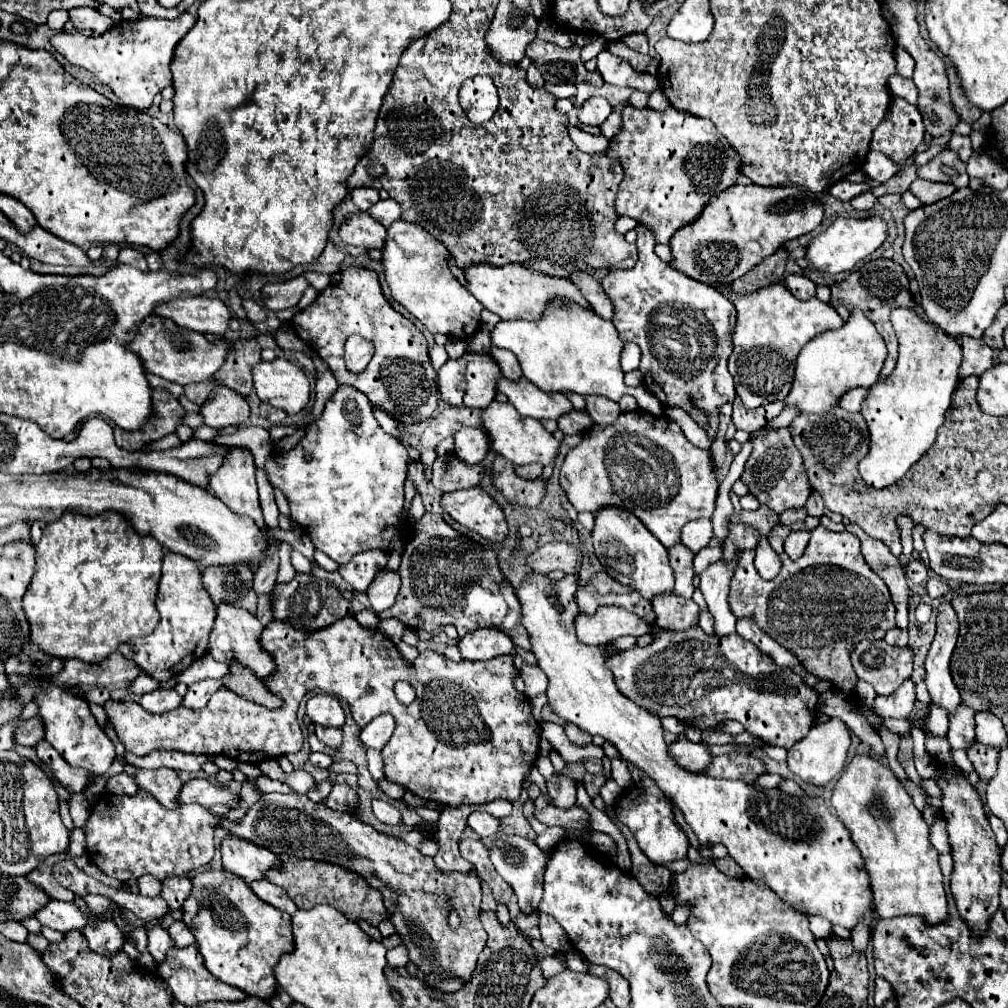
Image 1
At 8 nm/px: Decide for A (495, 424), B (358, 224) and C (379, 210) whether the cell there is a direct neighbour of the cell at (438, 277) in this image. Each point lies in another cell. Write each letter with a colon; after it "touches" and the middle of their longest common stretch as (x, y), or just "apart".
A: apart
B: touches (386, 239)
C: touches (394, 222)

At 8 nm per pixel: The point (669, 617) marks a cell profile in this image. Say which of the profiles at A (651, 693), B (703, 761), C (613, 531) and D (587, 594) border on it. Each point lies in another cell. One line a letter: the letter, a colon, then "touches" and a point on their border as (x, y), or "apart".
A: touches (679, 630)
B: apart
C: touches (662, 594)
D: touches (653, 611)

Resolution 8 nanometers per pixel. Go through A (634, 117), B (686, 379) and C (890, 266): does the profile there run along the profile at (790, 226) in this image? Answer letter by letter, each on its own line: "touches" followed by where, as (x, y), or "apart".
A: touches (701, 210)
B: touches (690, 277)
C: apart

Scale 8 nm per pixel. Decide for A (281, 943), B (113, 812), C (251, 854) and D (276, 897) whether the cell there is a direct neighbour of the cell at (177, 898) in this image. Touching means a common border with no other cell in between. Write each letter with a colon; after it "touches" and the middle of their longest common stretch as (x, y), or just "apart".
A: touches (190, 893)
B: touches (175, 876)
C: apart
D: apart

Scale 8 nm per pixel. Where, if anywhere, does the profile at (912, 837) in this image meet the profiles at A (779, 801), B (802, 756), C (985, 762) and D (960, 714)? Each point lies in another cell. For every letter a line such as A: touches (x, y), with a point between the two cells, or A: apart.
A: touches (858, 850)
B: touches (838, 776)
C: apart
D: apart

